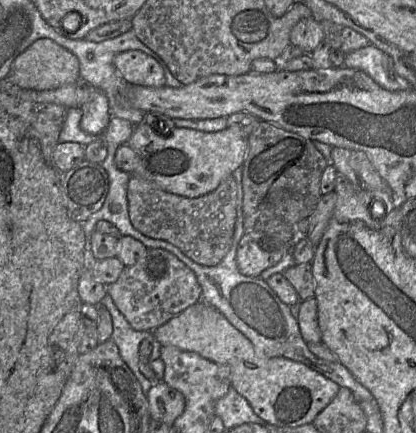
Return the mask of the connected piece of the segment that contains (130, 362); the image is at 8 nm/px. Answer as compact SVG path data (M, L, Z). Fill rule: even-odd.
M108 293L101 301L101 304L109 311L112 318L113 331L111 340L118 347L121 358L134 373L143 393L146 395L153 382L147 379L139 369L139 347L150 331L135 331L118 310Z

